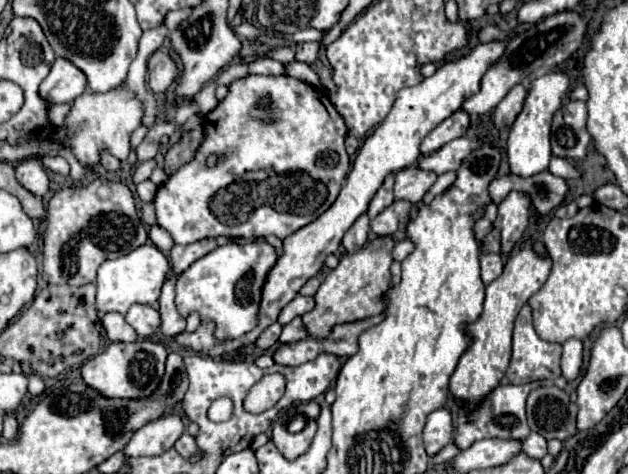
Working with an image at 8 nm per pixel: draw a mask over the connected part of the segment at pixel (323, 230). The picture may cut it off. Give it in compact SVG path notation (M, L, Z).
M488 42L488 44L478 44L468 56L462 56L454 62L448 62L444 66L440 66L436 70L434 76L424 78L418 86L412 88L404 88L400 90L400 94L396 96L396 102L390 110L390 114L386 116L386 120L366 138L364 146L358 150L358 156L352 164L352 172L348 174L336 202L312 224L300 228L298 232L294 232L292 236L288 236L284 240L284 256L278 258L276 266L270 270L268 280L262 288L262 302L260 302L260 324L250 330L248 334L236 338L236 340L228 340L228 342L218 342L214 338L214 326L212 324L200 324L200 328L192 334L182 332L180 336L176 336L174 340L186 348L204 352L212 358L218 358L222 354L234 354L240 348L254 344L256 338L270 326L276 322L280 310L298 294L298 290L302 288L302 284L316 276L324 264L324 258L328 254L334 254L342 242L342 236L346 234L346 230L356 222L356 218L360 214L364 214L368 210L368 204L372 200L372 196L376 194L376 190L382 186L384 178L392 172L404 170L412 164L416 164L416 160L420 158L420 142L422 138L434 130L442 120L446 120L450 114L454 114L464 98L472 96L478 88L480 88L480 78L484 76L486 68L490 68L502 54L504 54L504 42Z

